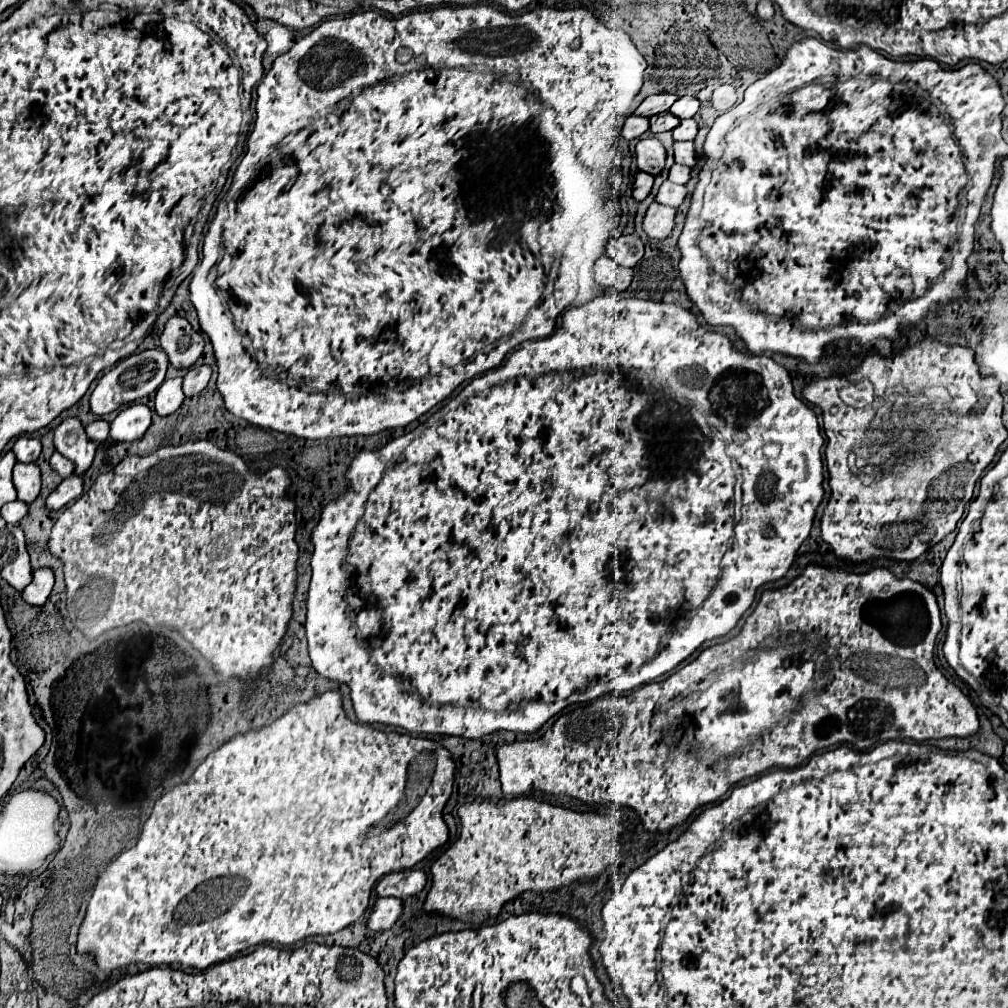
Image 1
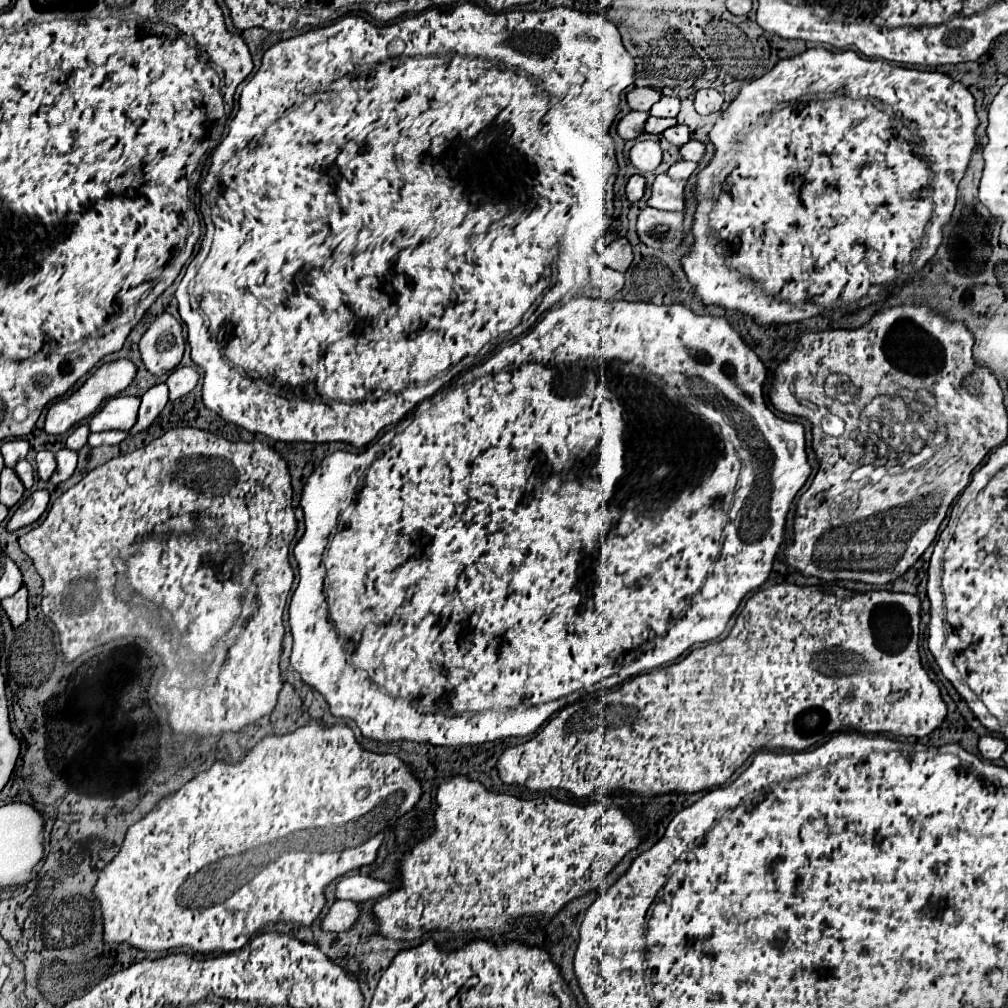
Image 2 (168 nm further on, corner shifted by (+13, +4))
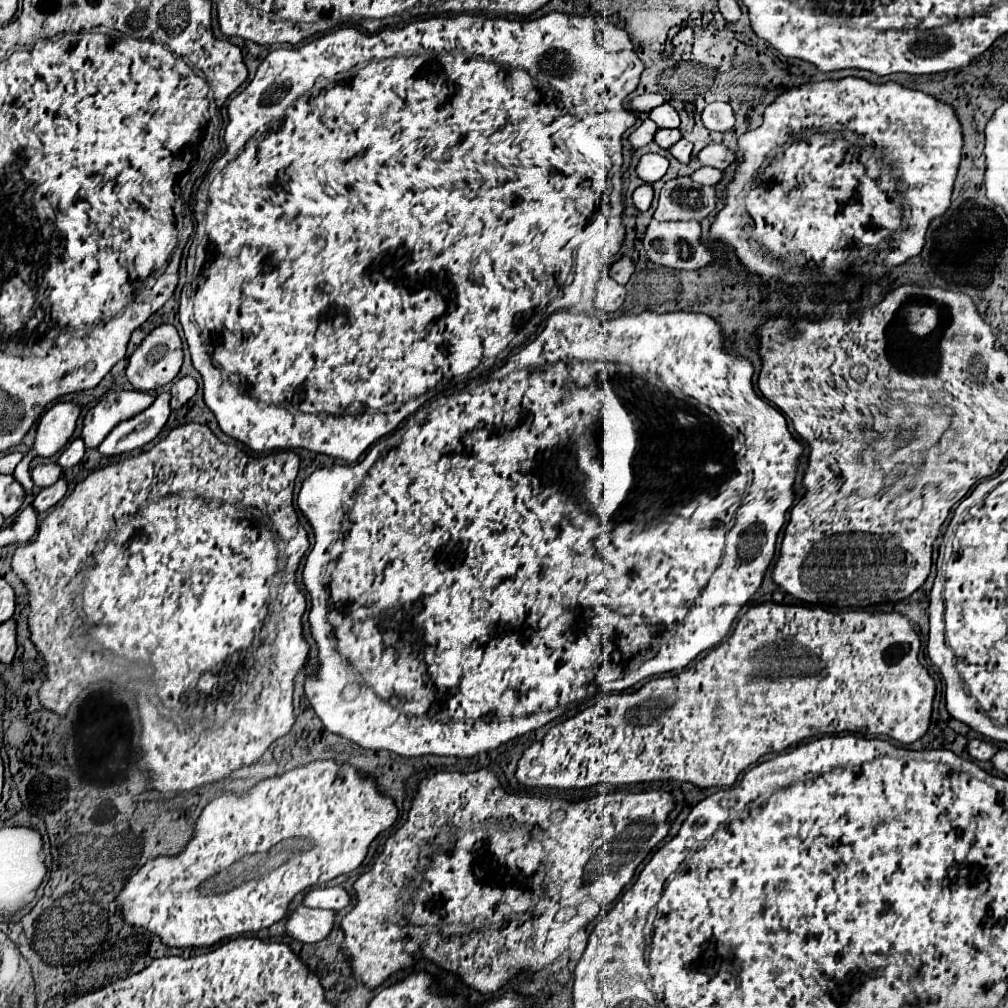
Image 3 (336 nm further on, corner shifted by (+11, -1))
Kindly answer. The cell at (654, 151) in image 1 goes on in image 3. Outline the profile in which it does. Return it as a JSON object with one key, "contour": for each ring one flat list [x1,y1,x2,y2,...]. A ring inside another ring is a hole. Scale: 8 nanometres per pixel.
{"contour":[[644,154,644,156,640,158,640,164,638,164,636,170,638,170,638,176,640,176,644,182,652,184,652,182,660,180,660,178,666,174,666,170,668,170,668,160,666,160,664,156,660,156,660,154]]}

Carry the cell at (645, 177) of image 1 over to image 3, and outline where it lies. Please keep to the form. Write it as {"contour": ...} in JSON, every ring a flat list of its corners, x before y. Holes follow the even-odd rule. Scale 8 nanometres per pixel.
{"contour":[[642,184,640,188,634,190,634,206,640,210,640,212,646,212,652,204,652,196,654,196,654,190,650,184]]}

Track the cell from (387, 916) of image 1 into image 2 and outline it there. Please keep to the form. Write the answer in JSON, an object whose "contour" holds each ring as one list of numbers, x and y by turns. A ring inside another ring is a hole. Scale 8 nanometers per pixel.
{"contour":[[336,901,330,913,324,917,322,927,326,931,350,931,360,917,360,905,354,901]]}

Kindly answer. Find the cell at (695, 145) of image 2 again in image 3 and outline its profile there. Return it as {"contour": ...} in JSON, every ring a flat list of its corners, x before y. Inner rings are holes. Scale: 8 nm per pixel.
{"contour":[[710,144,706,146,700,154,698,154,700,164,704,166,712,166,718,170,726,170,734,160,736,160,736,152,726,148,724,144]]}

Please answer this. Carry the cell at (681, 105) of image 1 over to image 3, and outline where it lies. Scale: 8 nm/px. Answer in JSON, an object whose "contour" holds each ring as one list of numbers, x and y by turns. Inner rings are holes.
{"contour":[[662,104,650,112,650,118,658,124,658,128,678,128,680,118,678,112,670,104]]}

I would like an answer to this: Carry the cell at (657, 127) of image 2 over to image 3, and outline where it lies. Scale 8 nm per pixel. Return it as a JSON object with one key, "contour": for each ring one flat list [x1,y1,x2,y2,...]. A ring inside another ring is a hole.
{"contour":[[676,128,676,130,658,130,654,142,656,142,660,148,670,148,670,146,674,146,674,142,678,142,680,138,682,138,682,134,680,134,678,128]]}

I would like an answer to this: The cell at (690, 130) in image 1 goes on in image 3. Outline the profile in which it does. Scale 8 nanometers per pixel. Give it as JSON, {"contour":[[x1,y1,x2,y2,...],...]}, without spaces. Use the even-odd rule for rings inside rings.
{"contour":[[686,138,678,140,678,142,670,148,670,154,672,154,678,162,688,164,688,162,690,162,690,156,692,156,692,142,688,142]]}

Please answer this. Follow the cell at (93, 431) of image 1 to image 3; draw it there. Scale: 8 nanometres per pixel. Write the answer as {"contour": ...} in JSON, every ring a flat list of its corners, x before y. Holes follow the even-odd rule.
{"contour":[[76,438,76,440,72,440,72,442,64,448,64,452,62,452,60,458,56,460,56,464,58,464,60,468,64,468,64,470,66,470,66,468,72,468,72,466,76,466,76,464,82,460,84,452,86,452,86,448,84,448,82,440]]}

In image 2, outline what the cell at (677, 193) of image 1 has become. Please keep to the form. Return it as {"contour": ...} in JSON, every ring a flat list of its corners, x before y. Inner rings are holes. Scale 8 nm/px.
{"contour":[[666,173,658,175,652,187,648,205,664,211,682,211,684,209,684,185,686,181,674,181]]}

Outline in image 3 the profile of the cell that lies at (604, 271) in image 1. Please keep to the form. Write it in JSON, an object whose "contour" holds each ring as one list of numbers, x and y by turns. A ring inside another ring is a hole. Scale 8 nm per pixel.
{"contour":[[604,274,598,282,598,290,596,290,596,300,594,306,600,314,612,314,616,312,626,298,626,288,618,282,614,282,608,274]]}

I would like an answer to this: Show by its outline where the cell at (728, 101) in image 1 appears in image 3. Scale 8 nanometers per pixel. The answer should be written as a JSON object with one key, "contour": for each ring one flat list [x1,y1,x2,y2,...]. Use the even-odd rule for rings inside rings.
{"contour":[[712,102,702,112,702,122,708,130,726,132,734,126,734,112,726,102]]}

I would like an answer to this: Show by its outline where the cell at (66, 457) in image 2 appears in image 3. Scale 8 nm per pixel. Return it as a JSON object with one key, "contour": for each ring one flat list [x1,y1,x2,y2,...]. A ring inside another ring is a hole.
{"contour":[[60,478,56,484,52,484,46,490,40,490,32,502,32,506,36,508,36,514,42,514,50,508,54,508,58,504,58,500,66,494,66,480]]}

